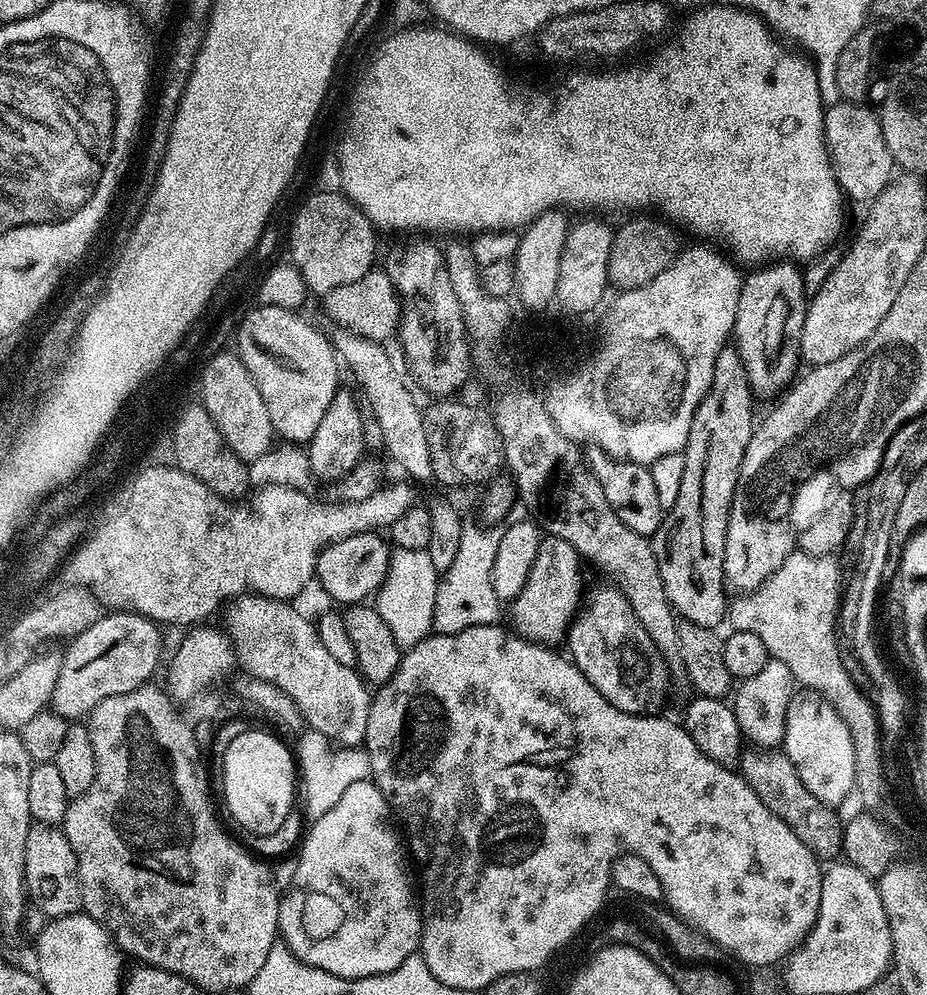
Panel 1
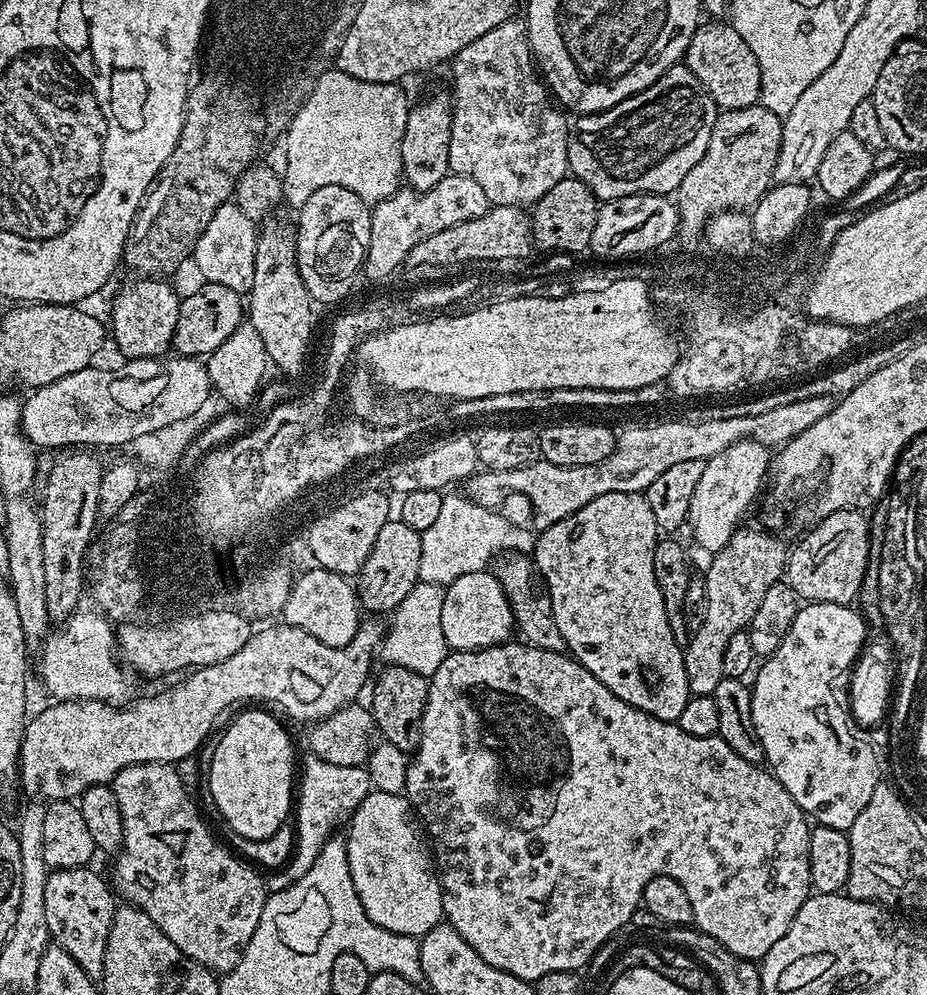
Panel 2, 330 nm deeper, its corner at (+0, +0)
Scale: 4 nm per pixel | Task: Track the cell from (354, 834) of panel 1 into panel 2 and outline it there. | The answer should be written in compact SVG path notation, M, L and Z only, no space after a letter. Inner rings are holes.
M371 791L368 797L358 805L352 813L352 819L347 821L346 843L348 846L348 861L350 862L350 878L354 878L354 890L358 890L358 898L370 918L378 926L390 930L394 934L406 934L417 938L424 936L434 926L445 919L442 906L442 890L440 877L436 871L434 857L426 843L425 833L418 823L418 817L407 795L395 792Z

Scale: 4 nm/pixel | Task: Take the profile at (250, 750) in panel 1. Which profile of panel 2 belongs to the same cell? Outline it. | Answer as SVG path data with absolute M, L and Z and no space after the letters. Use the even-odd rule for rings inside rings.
M244 712L220 736L220 748L212 752L212 761L206 764L206 786L212 800L220 804L220 816L234 830L236 836L247 840L270 838L282 826L294 808L294 768L292 772L292 740L288 732L268 712L251 716Z

